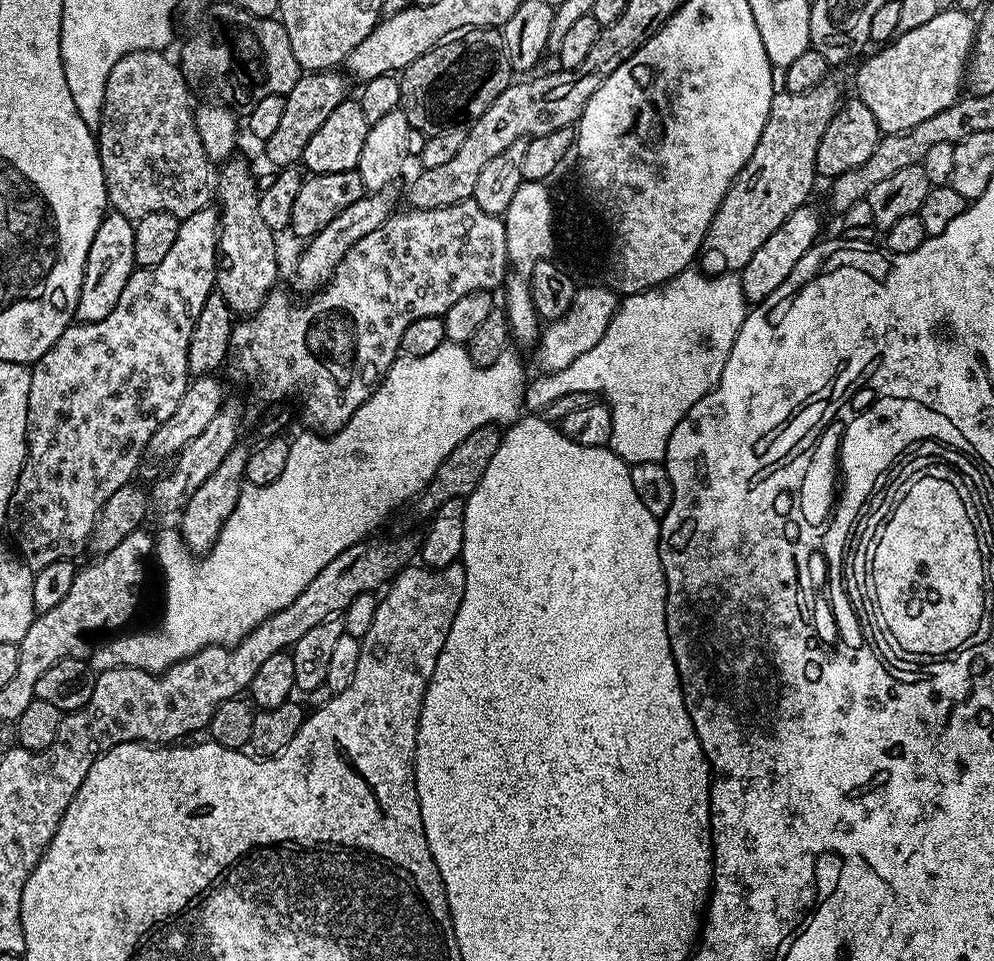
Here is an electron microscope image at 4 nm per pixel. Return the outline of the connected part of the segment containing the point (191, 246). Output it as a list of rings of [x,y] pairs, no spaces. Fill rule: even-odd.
[[[200,206],[194,214],[183,217],[178,230],[178,242],[174,242],[170,254],[166,254],[166,258],[162,258],[162,262],[158,262],[158,266],[153,268],[137,267],[132,277],[126,282],[122,295],[118,297],[118,306],[114,306],[114,310],[110,310],[106,318],[89,324],[79,322],[69,324],[68,329],[58,338],[58,342],[54,342],[54,346],[50,346],[50,350],[46,350],[46,354],[42,354],[42,358],[38,358],[36,363],[31,365],[32,377],[30,378],[30,398],[26,418],[28,457],[22,474],[18,478],[18,486],[10,498],[6,521],[9,532],[7,535],[20,559],[29,568],[39,570],[50,566],[50,562],[72,560],[80,551],[83,553],[87,549],[88,535],[92,532],[96,515],[102,510],[106,498],[110,498],[114,490],[118,490],[135,477],[132,475],[135,474],[136,467],[140,464],[140,455],[142,457],[145,455],[150,438],[154,438],[154,430],[158,430],[161,422],[170,418],[170,414],[174,414],[178,402],[182,402],[182,394],[186,394],[190,383],[190,373],[186,362],[186,354],[190,350],[190,334],[194,330],[194,322],[198,314],[202,314],[202,305],[206,303],[206,298],[216,287],[216,247],[220,241],[219,227],[220,213],[215,207]]]

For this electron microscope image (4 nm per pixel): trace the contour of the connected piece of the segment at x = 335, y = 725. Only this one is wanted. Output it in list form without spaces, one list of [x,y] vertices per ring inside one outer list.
[[[460,562],[445,568],[409,566],[399,572],[383,593],[384,601],[377,606],[368,633],[360,640],[354,682],[350,682],[346,690],[329,695],[329,700],[311,713],[316,719],[316,735],[332,742],[333,751],[339,751],[354,769],[355,775],[363,778],[367,791],[372,792],[378,806],[382,806],[381,816],[417,816],[420,812],[414,763],[420,707],[428,688],[428,679],[434,674],[438,654],[442,654],[446,634],[450,634],[450,626],[458,614],[465,590],[466,570]]]

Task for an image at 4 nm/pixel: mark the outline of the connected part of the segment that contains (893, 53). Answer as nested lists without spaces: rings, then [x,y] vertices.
[[[953,6],[930,18],[930,22],[918,26],[918,30],[899,33],[891,42],[876,50],[873,56],[865,55],[859,61],[861,64],[856,72],[855,95],[867,106],[870,114],[874,114],[874,122],[878,122],[881,133],[910,130],[918,126],[918,122],[934,118],[938,110],[946,110],[960,99],[966,84],[966,69],[972,55],[972,46],[976,42],[976,26],[977,21],[969,13]]]

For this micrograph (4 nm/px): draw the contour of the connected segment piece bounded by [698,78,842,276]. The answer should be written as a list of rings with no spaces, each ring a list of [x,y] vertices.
[[[824,80],[814,86],[814,90],[802,94],[780,90],[773,95],[766,126],[762,126],[762,138],[758,138],[750,162],[742,166],[730,190],[726,190],[726,198],[722,198],[706,230],[698,257],[698,268],[704,275],[740,273],[750,258],[754,258],[758,246],[762,246],[762,242],[766,242],[766,238],[770,238],[770,234],[774,234],[794,210],[809,203],[808,195],[818,181],[818,142],[822,142],[830,118],[834,118],[842,103],[840,88],[834,80]]]

